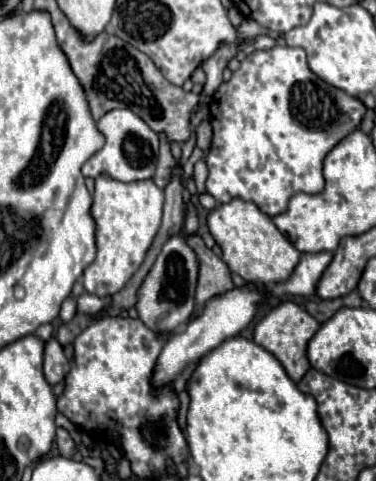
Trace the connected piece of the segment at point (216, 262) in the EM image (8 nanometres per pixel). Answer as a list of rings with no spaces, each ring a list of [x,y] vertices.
[[[191,236],[187,238],[187,242],[199,258],[199,284],[197,284],[195,302],[205,306],[211,298],[233,290],[235,284],[231,280],[231,272],[227,264],[219,256],[215,256],[213,250],[205,246],[201,236]]]

